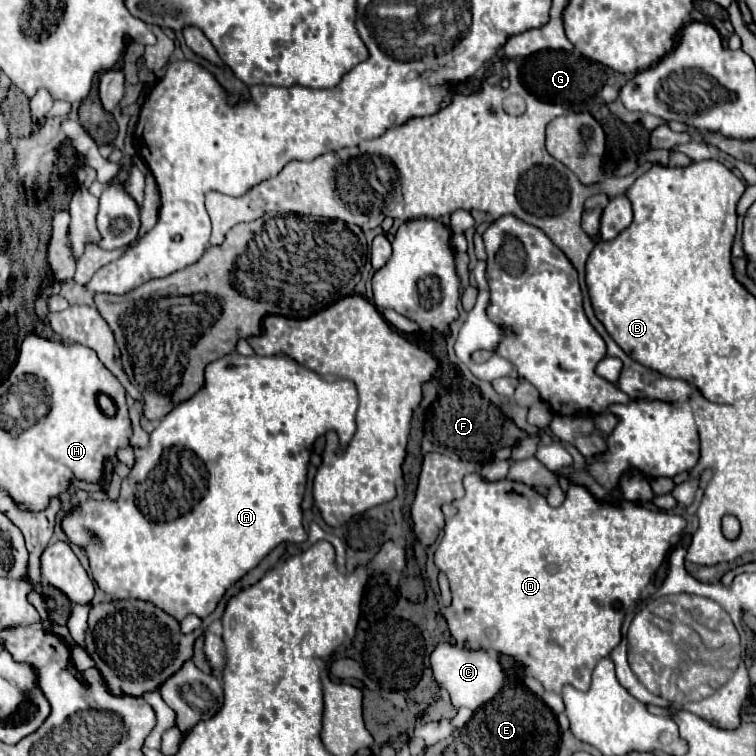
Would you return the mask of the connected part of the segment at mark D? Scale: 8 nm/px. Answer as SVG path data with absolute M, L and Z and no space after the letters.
M470 473L464 477L464 489L466 489L466 495L460 501L454 501L454 505L458 507L458 515L454 515L452 519L446 519L444 535L434 555L436 567L446 573L450 581L450 589L452 589L452 605L442 611L448 621L452 637L456 639L456 643L464 647L480 647L480 649L492 649L496 653L512 655L524 667L524 673L538 679L548 691L560 693L560 687L564 687L564 683L572 683L576 689L586 691L590 687L590 677L598 659L608 657L610 651L620 643L622 639L620 627L622 627L622 619L626 611L636 601L636 597L640 597L642 589L650 583L652 573L656 573L656 569L668 556L675 530L683 529L685 520L673 513L654 511L654 509L648 509L644 505L636 505L630 501L622 501L620 505L598 503L584 487L576 487L576 485L568 487L566 499L560 507L550 507L546 499L536 491L522 493L522 491L516 491L514 487L514 491L502 493L502 481L488 483L480 479L476 473Z

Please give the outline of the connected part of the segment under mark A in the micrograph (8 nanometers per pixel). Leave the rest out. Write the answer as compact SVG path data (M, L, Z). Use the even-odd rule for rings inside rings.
M238 353L224 355L222 359L216 359L210 365L206 365L204 385L198 389L198 393L194 393L184 403L176 405L166 417L162 417L158 421L158 427L150 433L148 447L136 449L136 463L130 469L128 477L122 481L122 489L120 489L118 499L116 501L112 501L112 499L104 499L104 501L86 499L84 503L80 503L74 509L70 509L68 513L64 513L62 523L60 523L62 531L66 533L66 537L72 545L78 545L86 551L92 577L102 591L112 593L118 599L148 599L148 601L156 603L158 607L164 607L164 611L168 611L170 615L176 615L176 619L184 619L188 613L194 613L204 619L206 615L210 615L216 609L216 605L222 599L222 595L226 593L226 589L230 585L234 585L238 579L242 579L250 569L254 569L276 545L280 545L284 541L290 541L290 543L306 541L308 535L306 535L302 524L303 512L300 509L300 503L302 503L304 489L306 489L306 467L308 467L312 443L320 435L324 435L326 431L334 429L340 435L338 452L344 453L344 449L348 447L348 443L352 441L352 437L356 433L356 409L358 409L358 391L356 391L356 385L348 379L328 381L322 375L318 375L316 371L302 367L300 363L296 363L288 355L272 355L272 357L260 357L260 355L244 357ZM172 447L188 449L194 455L172 455Z

